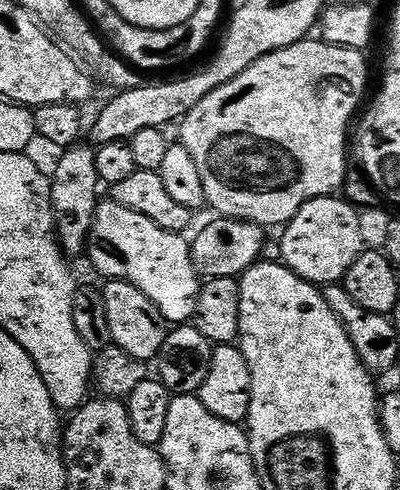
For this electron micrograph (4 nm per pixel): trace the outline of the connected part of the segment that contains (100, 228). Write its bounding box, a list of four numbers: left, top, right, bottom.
[86,200,202,324]

